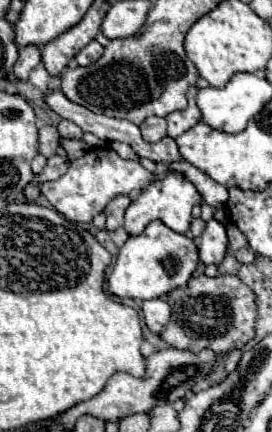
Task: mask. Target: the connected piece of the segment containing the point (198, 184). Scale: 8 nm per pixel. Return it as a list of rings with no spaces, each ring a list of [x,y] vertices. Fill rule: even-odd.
[[[174,161],[174,165],[166,165],[166,169],[184,173],[192,181],[202,199],[208,205],[214,207],[214,219],[218,219],[222,223],[228,221],[226,219],[226,207],[224,207],[229,198],[229,192],[226,187],[212,181],[210,177],[206,177],[206,173],[202,173],[198,167],[190,165],[188,161]]]

